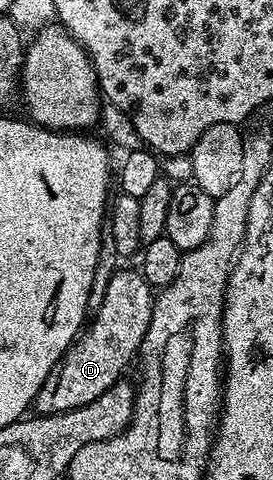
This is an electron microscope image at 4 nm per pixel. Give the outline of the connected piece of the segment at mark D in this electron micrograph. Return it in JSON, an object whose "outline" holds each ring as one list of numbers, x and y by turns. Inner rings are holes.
{"outline":[[123,267,113,275,104,303,62,358,56,376,46,381,38,392,37,412,45,415,79,409,84,407,84,403,92,403,92,399,100,399,108,387,123,380,125,373,122,372,129,367,133,357,135,360,139,356,142,340,152,319,155,296,155,290,137,268]]}

